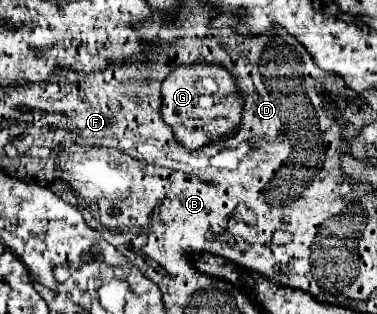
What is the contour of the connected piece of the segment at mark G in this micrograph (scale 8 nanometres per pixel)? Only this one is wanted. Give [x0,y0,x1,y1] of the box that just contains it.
[161,63,243,151]

